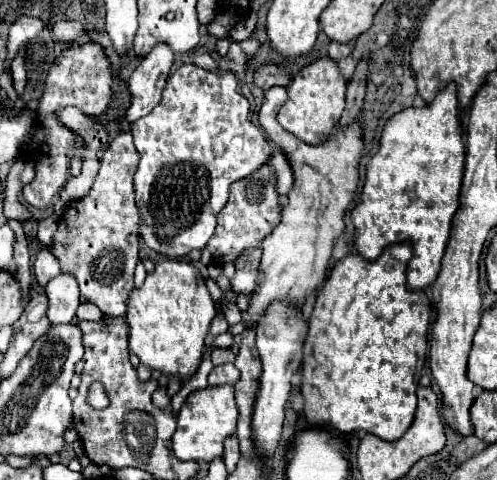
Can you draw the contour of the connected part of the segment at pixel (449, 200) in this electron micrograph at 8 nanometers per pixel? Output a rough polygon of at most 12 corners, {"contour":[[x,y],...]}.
{"contour":[[458,90],[386,122],[350,214],[376,260],[438,276],[460,208]]}

